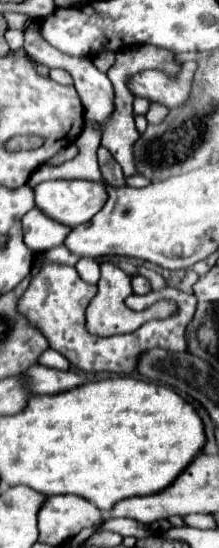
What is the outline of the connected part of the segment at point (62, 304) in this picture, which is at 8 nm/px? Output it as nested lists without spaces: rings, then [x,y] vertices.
[[[47,264],[31,280],[29,288],[19,298],[17,310],[21,310],[21,316],[25,316],[25,320],[33,328],[41,330],[41,334],[47,338],[47,342],[53,350],[61,352],[81,372],[137,374],[141,354],[151,348],[165,348],[169,352],[185,352],[187,350],[185,328],[193,320],[193,314],[197,308],[197,298],[193,294],[181,292],[177,288],[165,288],[163,292],[149,292],[143,296],[131,294],[125,300],[125,304],[131,310],[145,310],[159,300],[173,300],[177,304],[177,312],[163,320],[149,320],[139,330],[135,330],[131,334],[121,334],[121,336],[111,336],[111,338],[101,338],[101,336],[89,334],[85,328],[85,310],[95,294],[97,294],[97,286],[85,284],[85,280],[81,280],[77,276],[77,270],[73,266]]]

